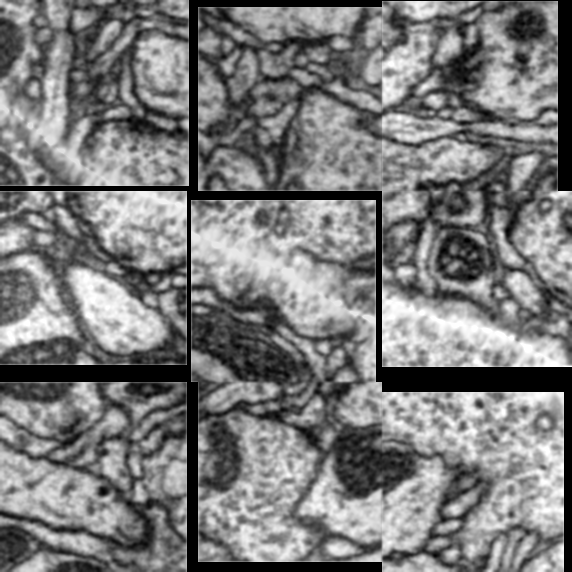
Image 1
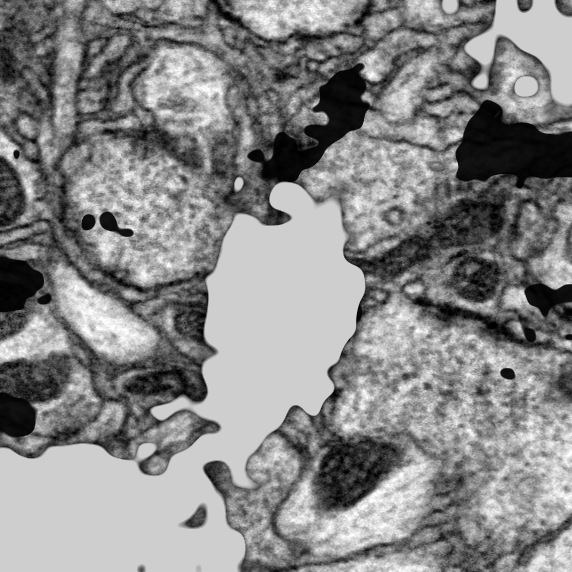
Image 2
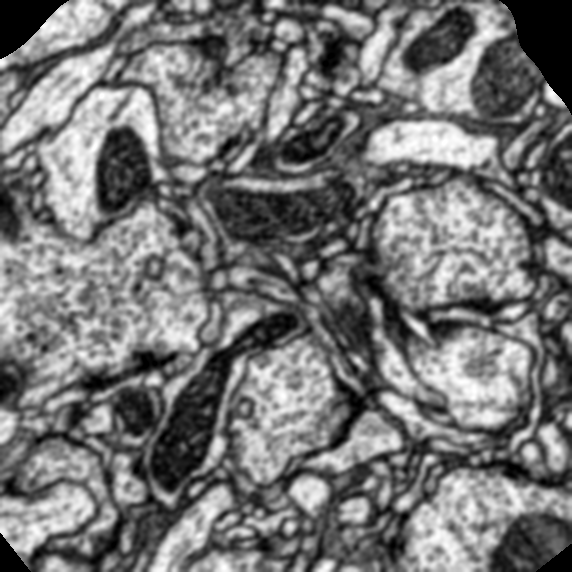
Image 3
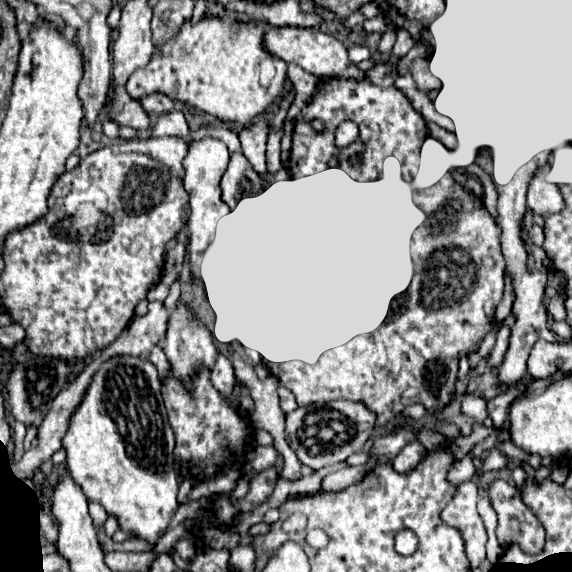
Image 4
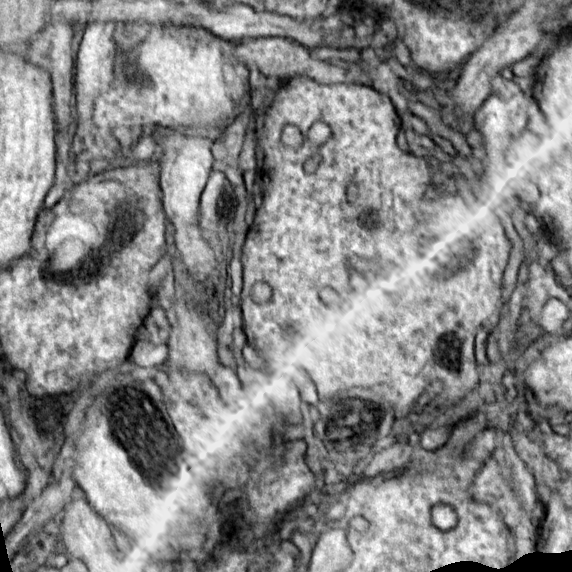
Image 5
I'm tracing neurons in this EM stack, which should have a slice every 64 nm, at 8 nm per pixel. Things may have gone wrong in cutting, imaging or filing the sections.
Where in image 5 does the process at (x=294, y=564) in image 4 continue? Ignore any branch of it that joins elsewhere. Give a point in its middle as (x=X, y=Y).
(x=330, y=553)

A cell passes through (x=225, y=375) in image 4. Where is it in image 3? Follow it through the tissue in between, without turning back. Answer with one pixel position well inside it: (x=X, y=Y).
(x=192, y=239)

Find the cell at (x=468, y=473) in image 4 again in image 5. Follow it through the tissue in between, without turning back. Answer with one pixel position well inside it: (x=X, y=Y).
(x=482, y=445)

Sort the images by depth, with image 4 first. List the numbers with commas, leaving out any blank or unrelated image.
4, 5, 1, 2, 3

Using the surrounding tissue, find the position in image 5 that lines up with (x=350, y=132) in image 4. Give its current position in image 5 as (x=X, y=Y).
(x=322, y=132)

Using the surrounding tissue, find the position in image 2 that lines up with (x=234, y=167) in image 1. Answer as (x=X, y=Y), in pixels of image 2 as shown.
(x=234, y=164)

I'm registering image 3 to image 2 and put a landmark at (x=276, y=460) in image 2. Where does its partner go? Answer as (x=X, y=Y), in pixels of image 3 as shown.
(x=187, y=143)

